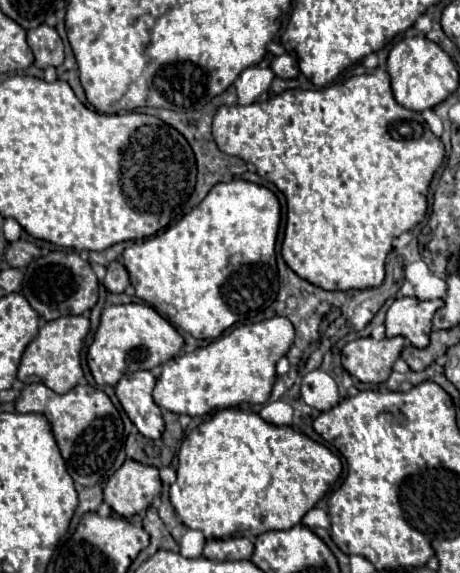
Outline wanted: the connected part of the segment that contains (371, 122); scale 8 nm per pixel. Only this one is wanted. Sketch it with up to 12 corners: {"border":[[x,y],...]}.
{"border":[[352,68],[222,106],[218,148],[288,202],[284,262],[380,286],[444,144]]}

